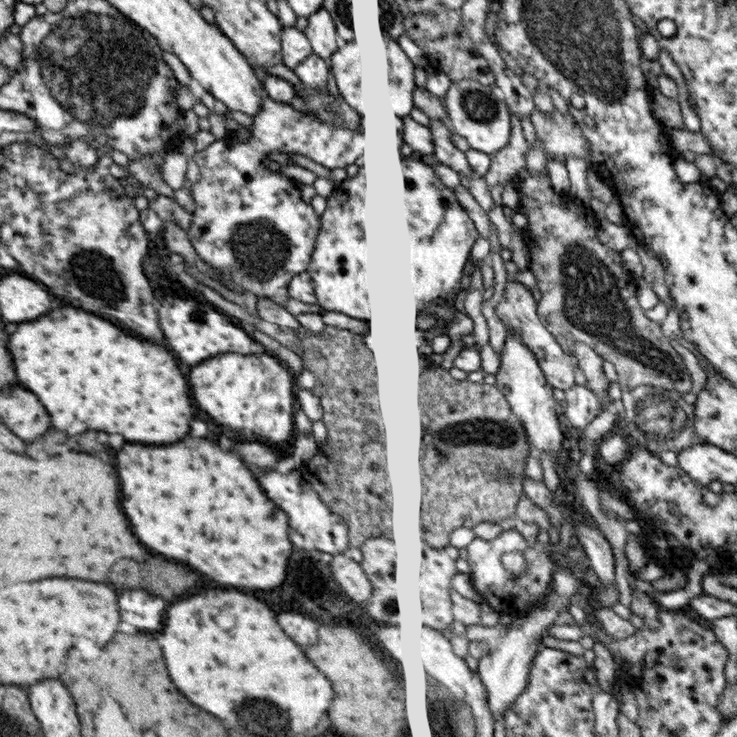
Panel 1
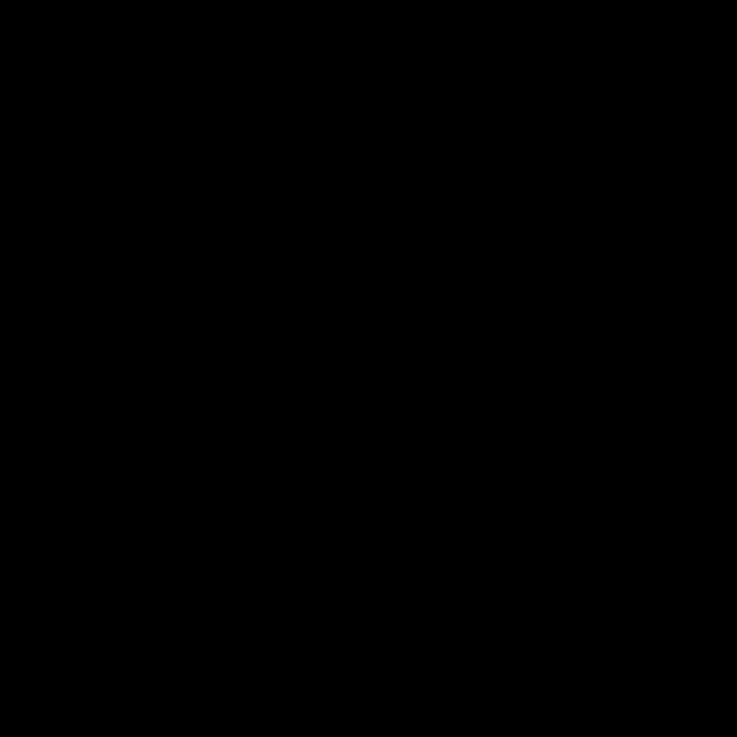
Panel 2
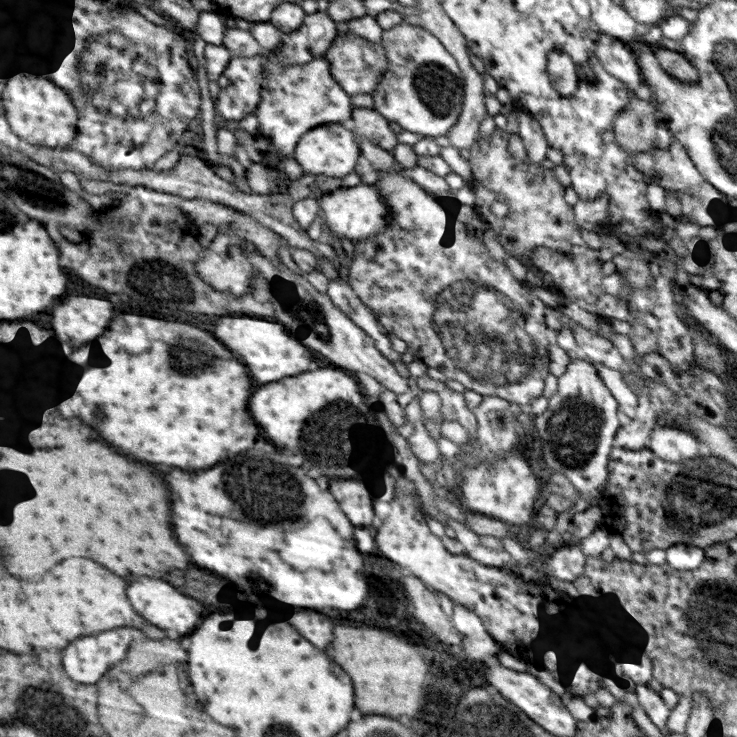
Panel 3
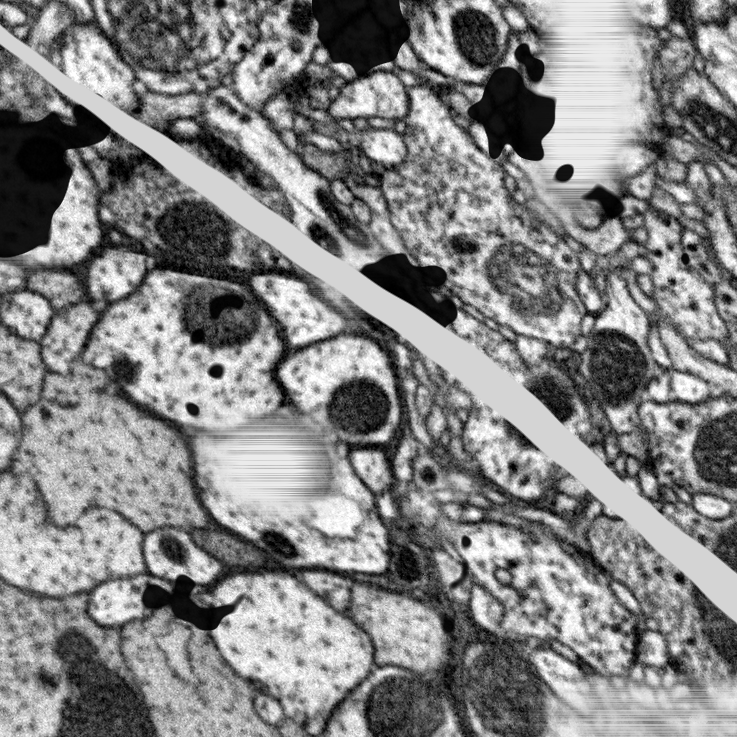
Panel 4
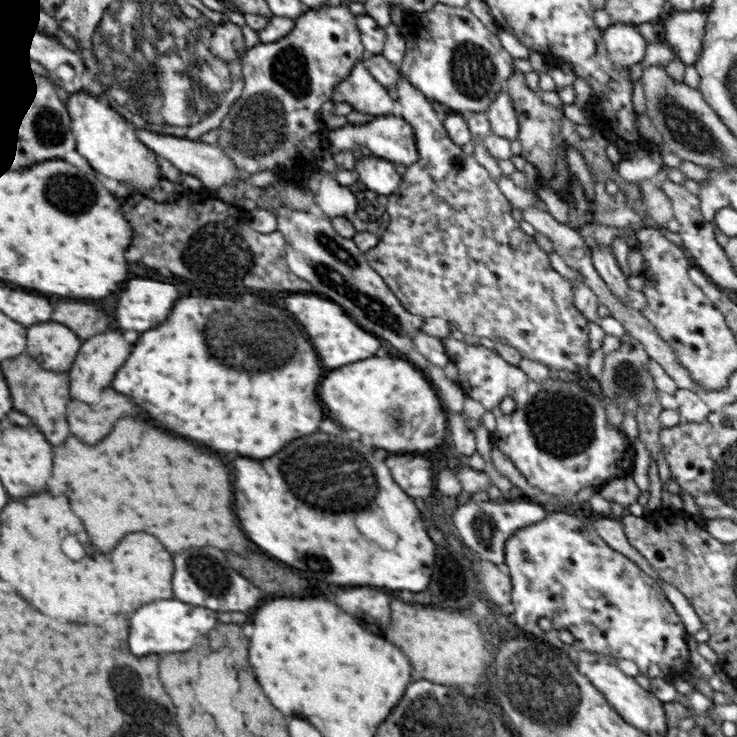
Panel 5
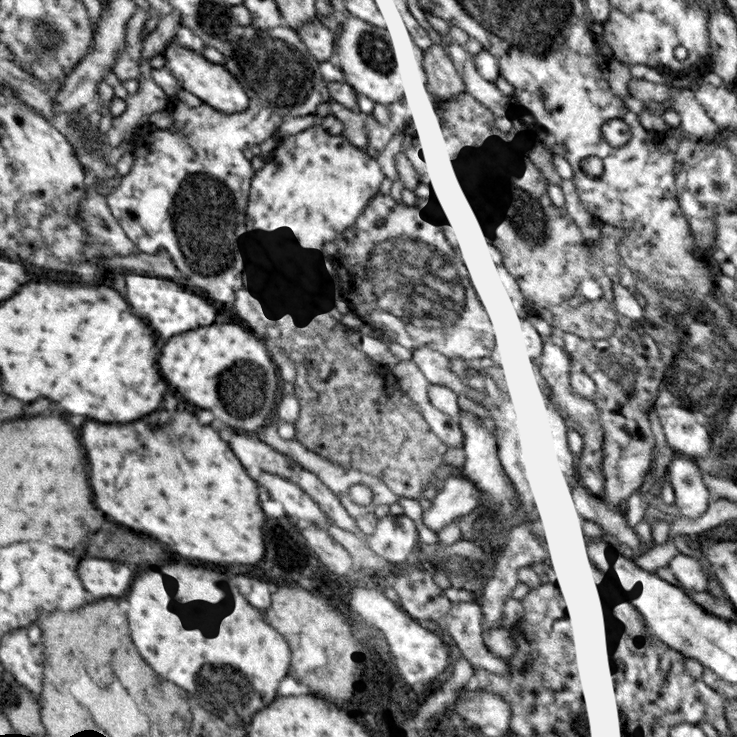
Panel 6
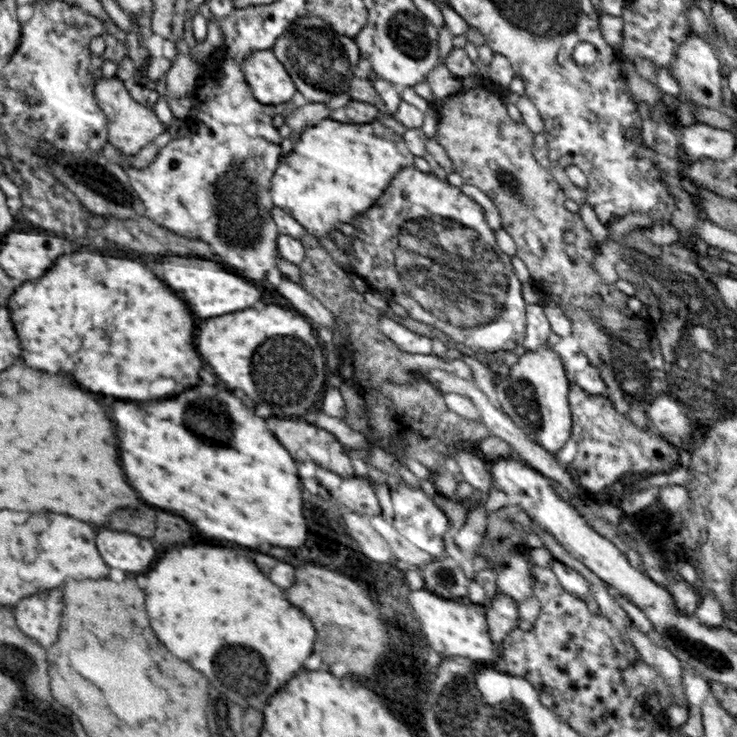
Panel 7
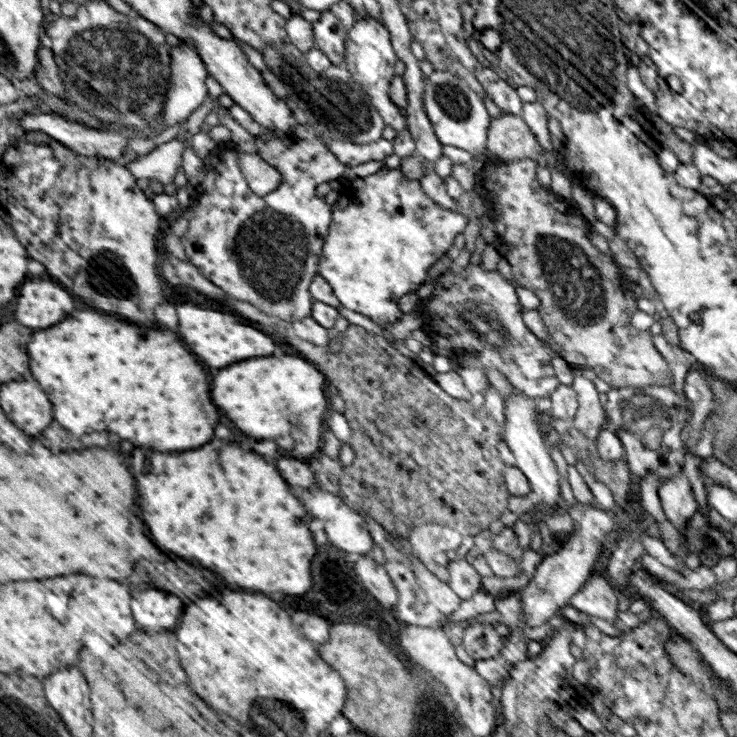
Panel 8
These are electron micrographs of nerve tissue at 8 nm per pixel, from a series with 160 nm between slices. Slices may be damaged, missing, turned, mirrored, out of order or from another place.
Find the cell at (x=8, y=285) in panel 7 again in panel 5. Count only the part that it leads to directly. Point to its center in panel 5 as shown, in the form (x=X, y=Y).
(x=87, y=321)

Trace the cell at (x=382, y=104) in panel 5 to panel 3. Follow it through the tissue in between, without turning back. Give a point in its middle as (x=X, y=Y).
(x=296, y=98)

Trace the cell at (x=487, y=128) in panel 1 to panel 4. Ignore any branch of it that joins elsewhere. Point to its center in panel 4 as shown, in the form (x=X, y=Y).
(x=457, y=29)

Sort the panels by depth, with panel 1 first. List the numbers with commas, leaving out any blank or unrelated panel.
1, 8, 6, 7, 3, 4, 5

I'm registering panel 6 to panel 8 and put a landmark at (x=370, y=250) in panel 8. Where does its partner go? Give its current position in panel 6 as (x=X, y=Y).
(x=299, y=211)

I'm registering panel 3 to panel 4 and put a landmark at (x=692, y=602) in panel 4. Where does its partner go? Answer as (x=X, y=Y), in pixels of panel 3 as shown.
(x=679, y=630)

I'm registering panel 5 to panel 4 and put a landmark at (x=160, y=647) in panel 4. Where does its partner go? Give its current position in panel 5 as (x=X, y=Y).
(x=195, y=677)

